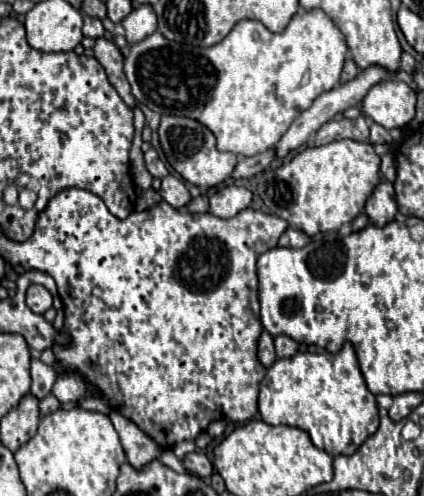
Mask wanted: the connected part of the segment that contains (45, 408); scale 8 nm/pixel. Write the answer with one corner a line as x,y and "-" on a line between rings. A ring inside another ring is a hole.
50,393
46,399
42,399
40,401
40,417
44,417
44,415
50,415
52,411
56,411
60,407
60,403
58,403
58,399

